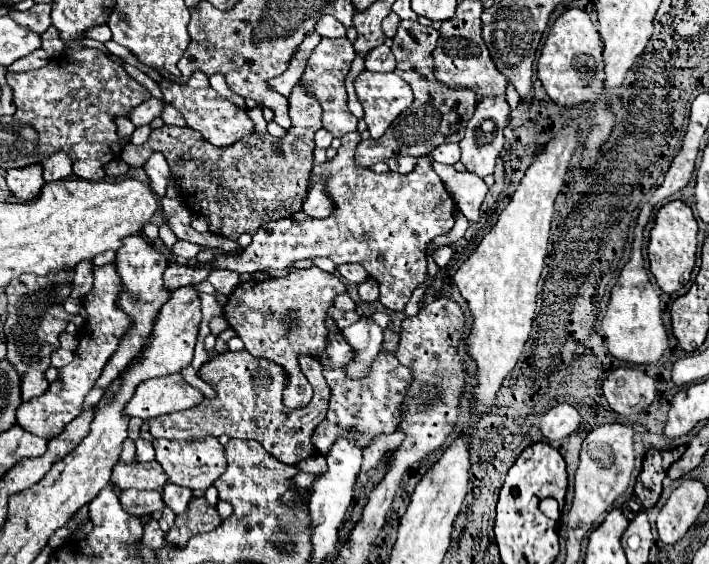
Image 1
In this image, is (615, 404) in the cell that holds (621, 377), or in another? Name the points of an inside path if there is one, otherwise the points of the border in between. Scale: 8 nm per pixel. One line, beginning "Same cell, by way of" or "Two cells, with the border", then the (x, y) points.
Same cell, by way of (622, 391)

